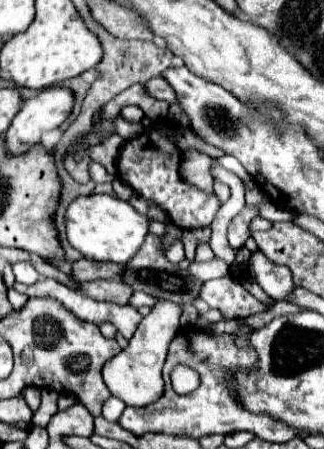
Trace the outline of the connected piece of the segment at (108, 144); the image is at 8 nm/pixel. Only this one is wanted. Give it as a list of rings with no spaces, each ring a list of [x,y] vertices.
[[[115,133],[115,135],[105,137],[103,143],[91,147],[87,153],[89,153],[91,159],[99,161],[107,169],[109,175],[117,177],[117,157],[119,157],[119,151],[121,151],[123,143],[125,143],[125,139]]]

